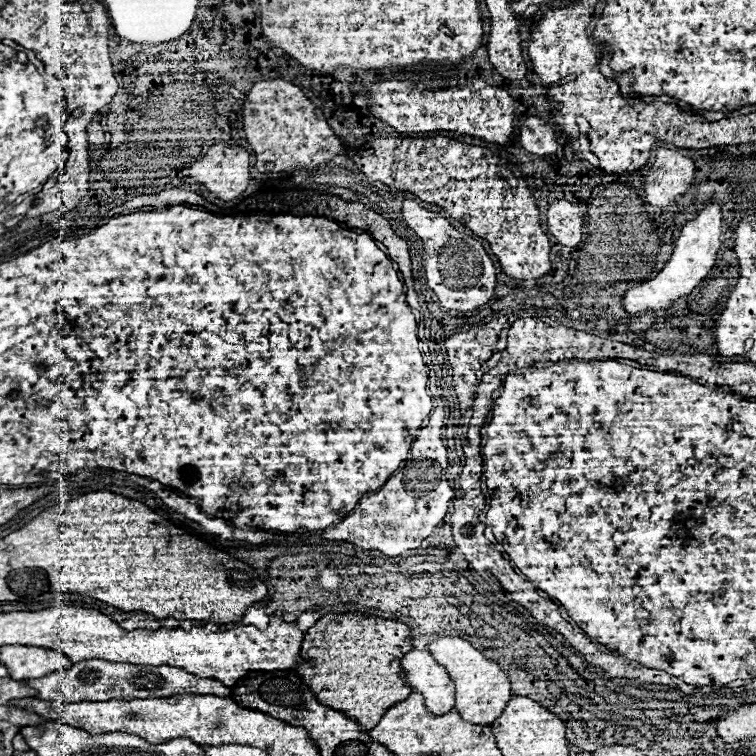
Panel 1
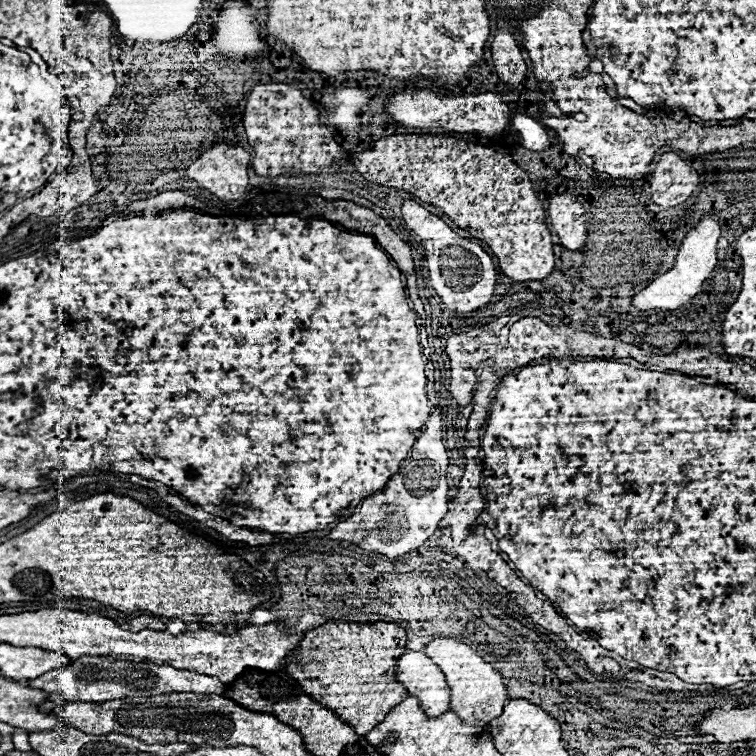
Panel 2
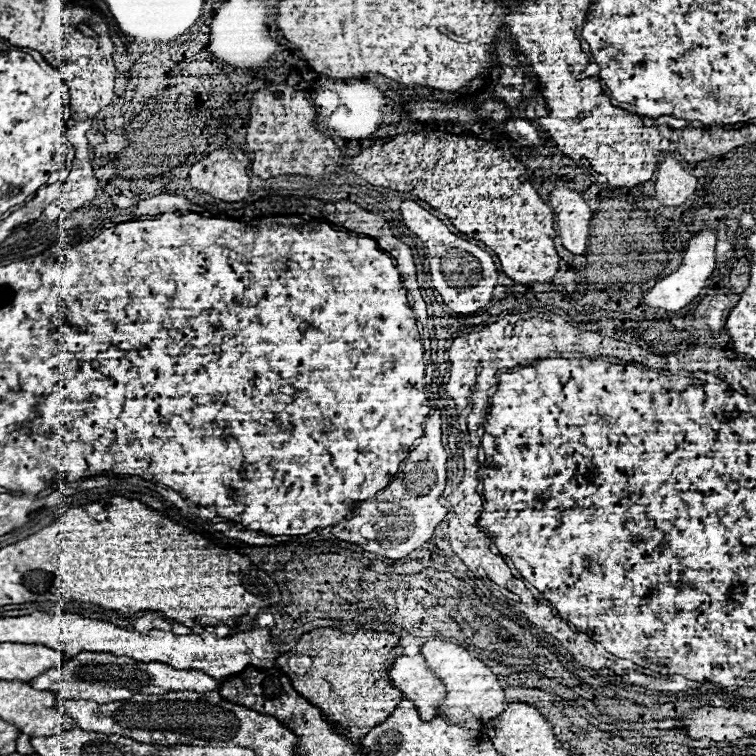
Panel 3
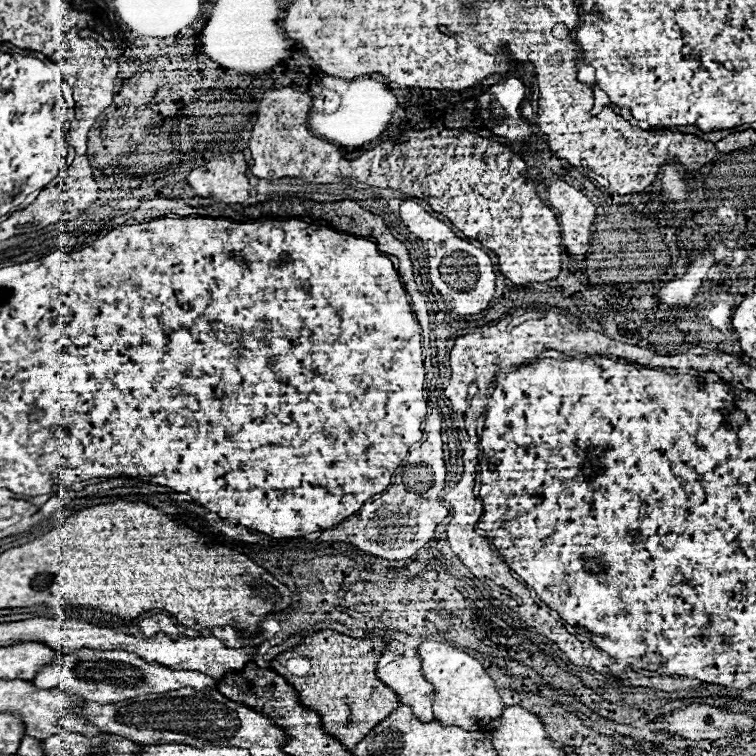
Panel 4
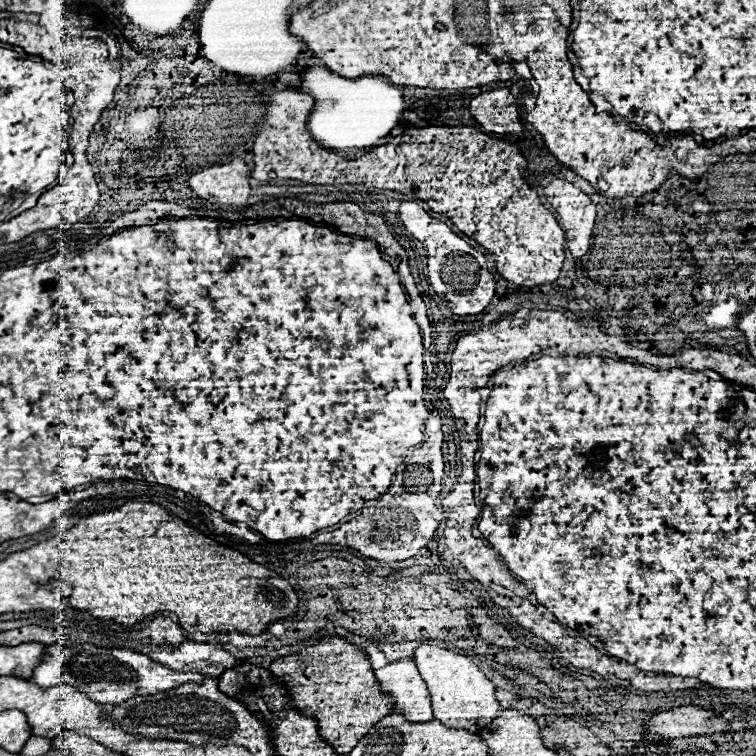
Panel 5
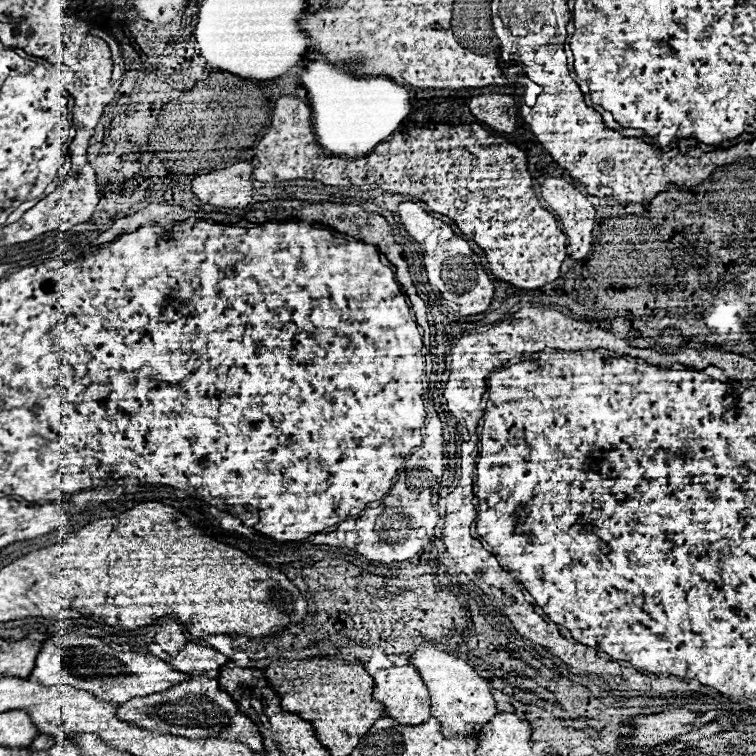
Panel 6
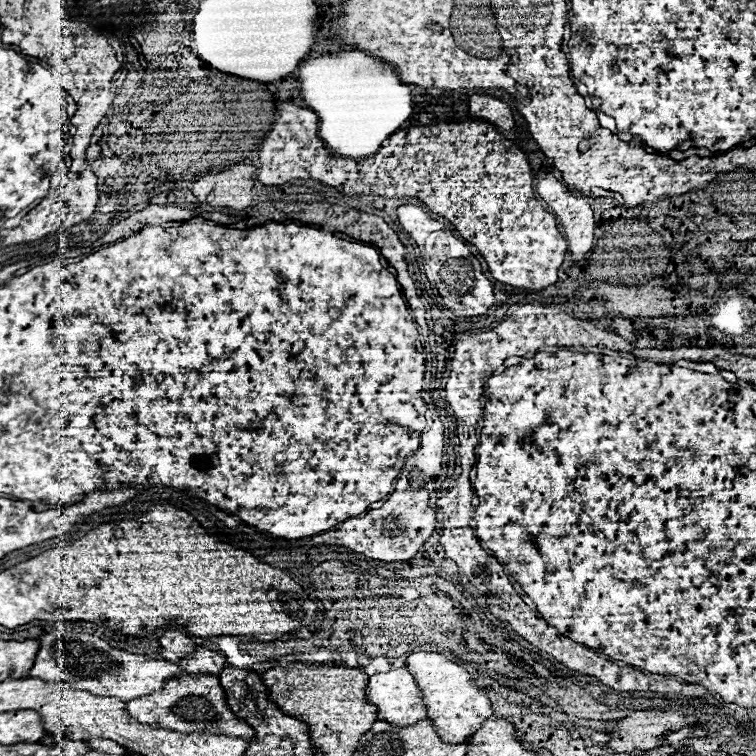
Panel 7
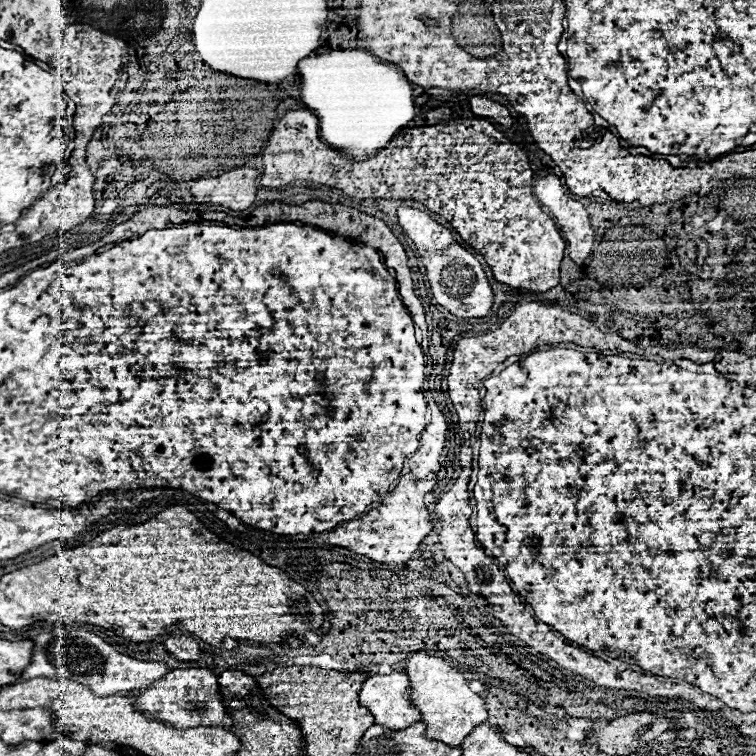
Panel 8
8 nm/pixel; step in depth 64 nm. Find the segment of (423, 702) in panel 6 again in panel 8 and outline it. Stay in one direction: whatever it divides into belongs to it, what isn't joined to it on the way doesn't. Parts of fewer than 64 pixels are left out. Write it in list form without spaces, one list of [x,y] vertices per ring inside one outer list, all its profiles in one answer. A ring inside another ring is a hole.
[[[392,672],[388,676],[368,676],[360,690],[360,704],[370,708],[374,724],[390,730],[406,728],[420,722],[422,716],[408,700],[410,684],[404,672]]]

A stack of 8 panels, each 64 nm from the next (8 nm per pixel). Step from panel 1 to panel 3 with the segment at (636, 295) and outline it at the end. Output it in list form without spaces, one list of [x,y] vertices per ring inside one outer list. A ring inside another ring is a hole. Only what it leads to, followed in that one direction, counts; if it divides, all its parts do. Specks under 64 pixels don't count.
[[[712,230],[698,232],[688,242],[688,248],[684,250],[684,260],[682,260],[680,270],[670,274],[670,276],[666,276],[664,280],[658,280],[656,286],[644,294],[646,304],[652,306],[652,308],[662,308],[662,310],[670,310],[670,312],[672,310],[680,310],[686,304],[690,304],[700,294],[700,290],[706,286],[706,280],[710,278],[710,274],[712,274],[712,270],[716,266],[714,244],[716,244],[716,232],[712,232]]]

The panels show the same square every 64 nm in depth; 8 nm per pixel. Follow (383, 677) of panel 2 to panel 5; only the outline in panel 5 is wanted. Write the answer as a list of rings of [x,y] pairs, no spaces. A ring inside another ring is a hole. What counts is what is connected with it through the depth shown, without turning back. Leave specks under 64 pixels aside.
[[[326,636],[316,646],[308,646],[300,650],[300,654],[278,658],[270,664],[270,672],[278,682],[284,684],[284,688],[288,688],[290,706],[308,718],[316,718],[318,734],[326,742],[330,742],[330,746],[334,746],[338,754],[350,754],[350,750],[358,744],[358,740],[366,736],[366,732],[374,724],[378,724],[378,720],[382,720],[392,712],[392,700],[380,692],[380,684],[374,678],[368,656],[364,652],[358,652],[358,648],[344,638]]]

